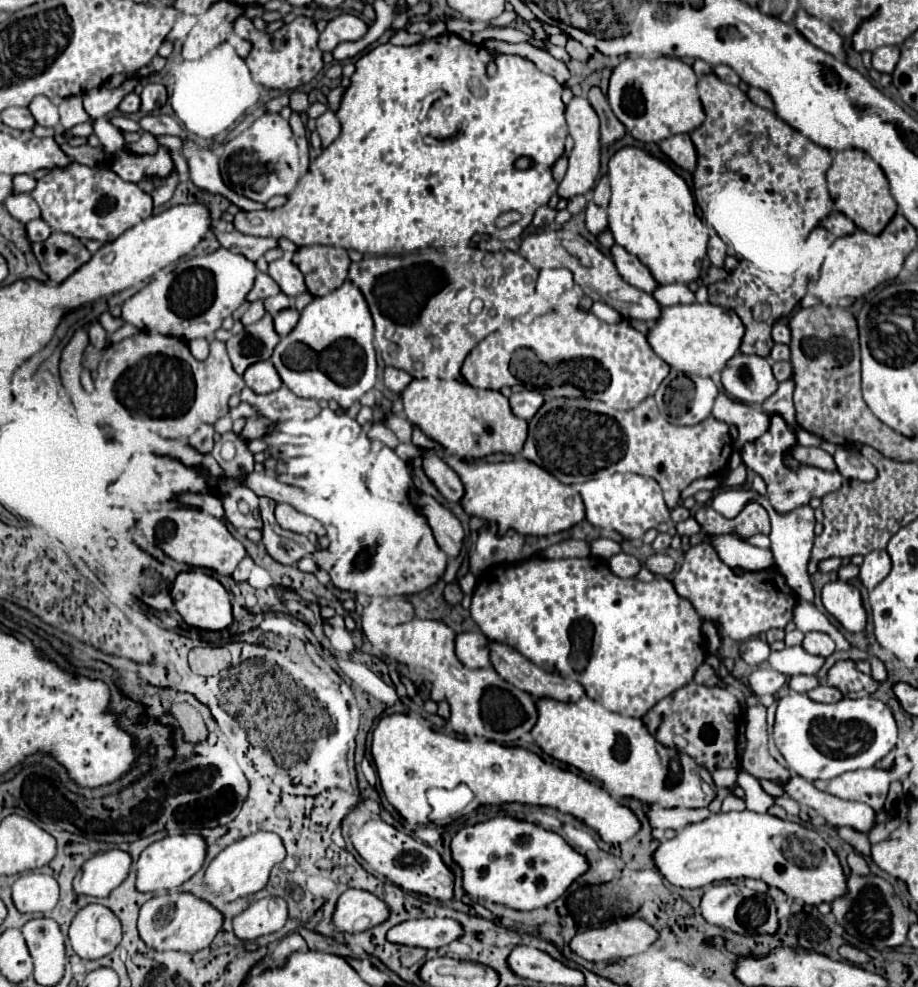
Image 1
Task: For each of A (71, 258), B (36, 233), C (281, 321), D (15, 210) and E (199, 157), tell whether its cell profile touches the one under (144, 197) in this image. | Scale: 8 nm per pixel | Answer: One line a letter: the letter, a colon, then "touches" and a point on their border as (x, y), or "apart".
A: touches (66, 233)
B: touches (47, 223)
C: apart
D: touches (36, 203)
E: apart

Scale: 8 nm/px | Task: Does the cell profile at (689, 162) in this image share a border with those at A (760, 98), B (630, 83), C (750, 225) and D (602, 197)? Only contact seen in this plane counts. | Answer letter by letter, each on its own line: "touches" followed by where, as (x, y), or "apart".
A: apart
B: touches (673, 135)
C: touches (696, 151)
D: apart

